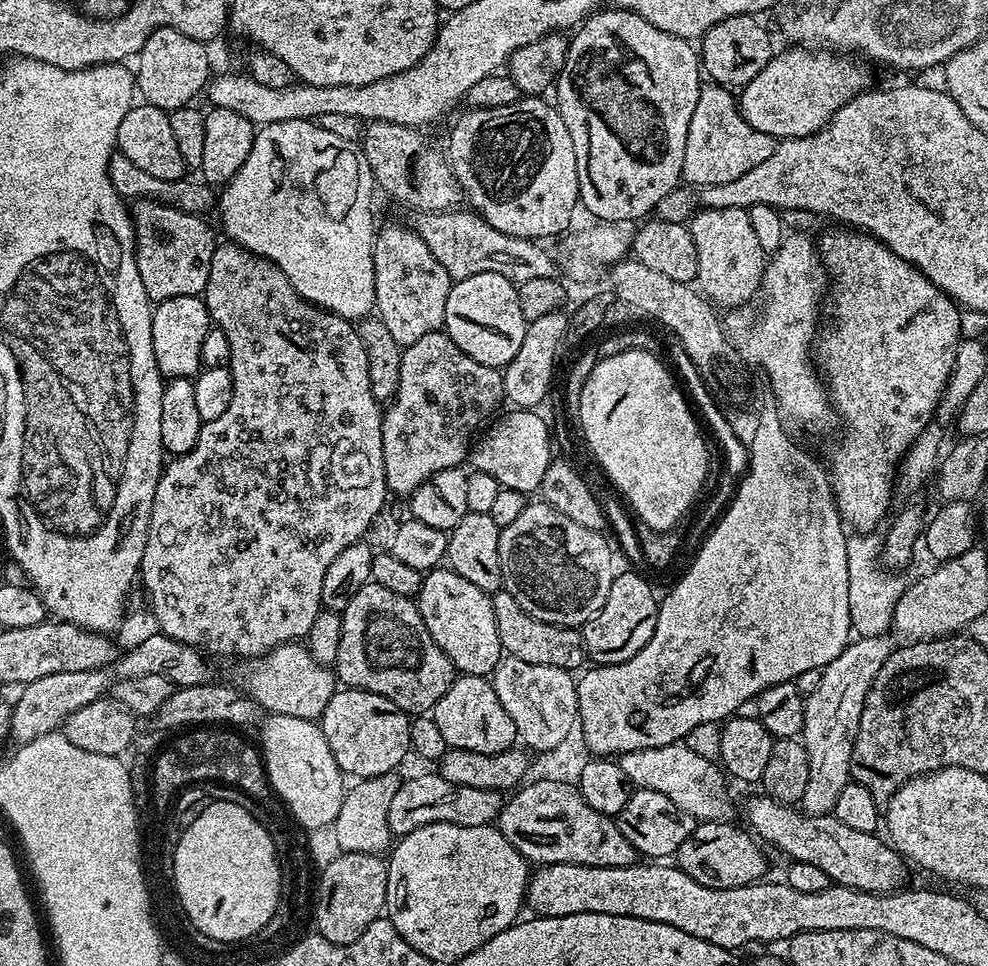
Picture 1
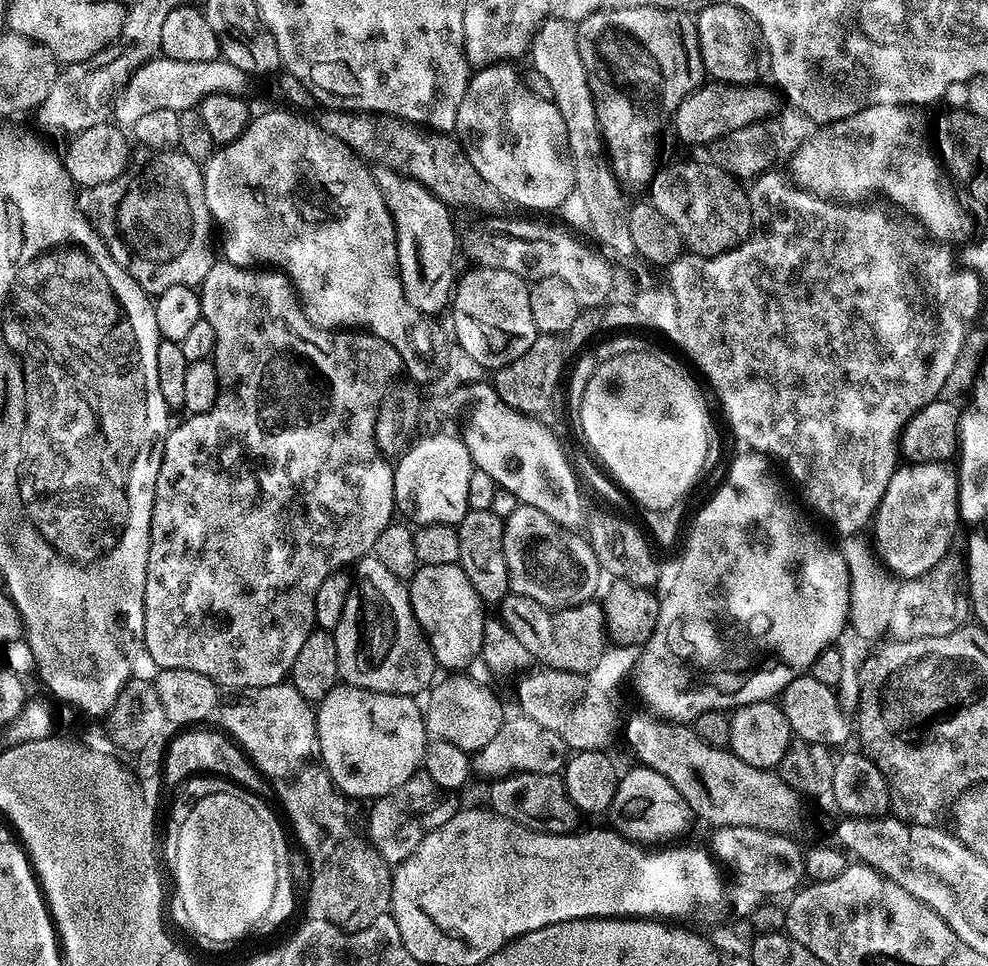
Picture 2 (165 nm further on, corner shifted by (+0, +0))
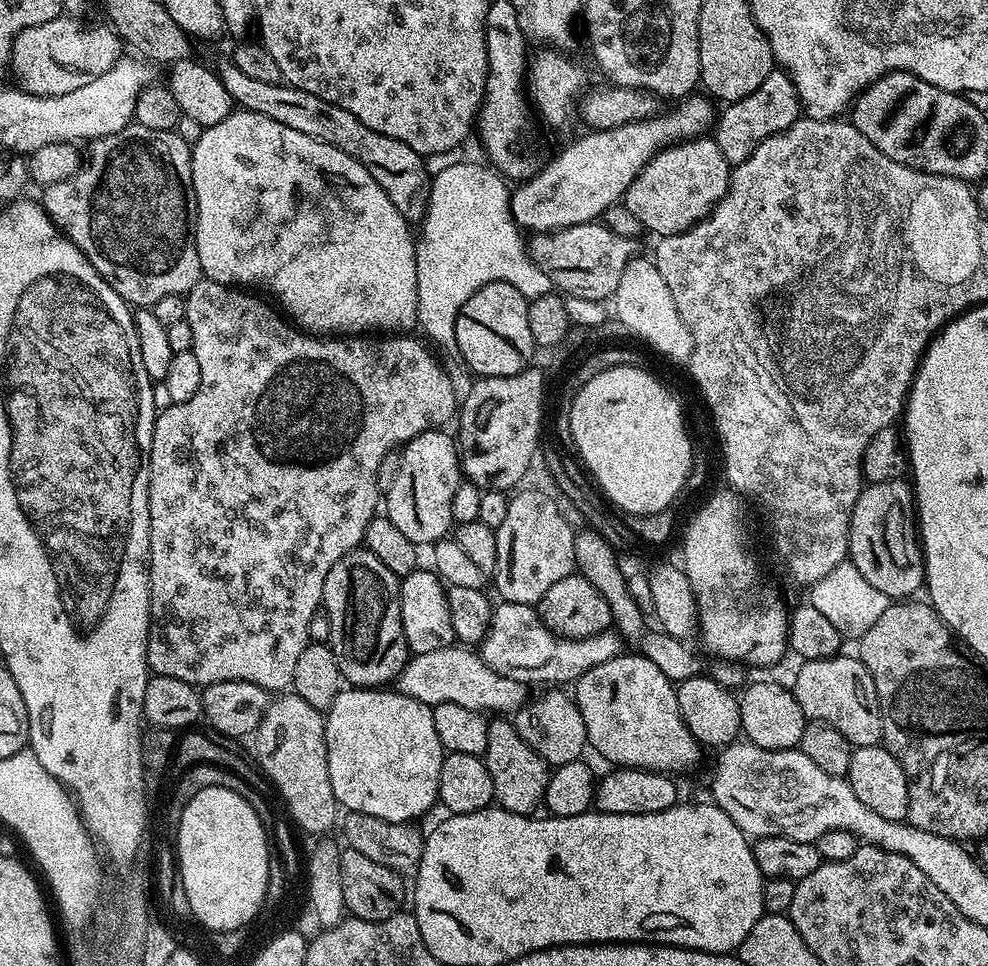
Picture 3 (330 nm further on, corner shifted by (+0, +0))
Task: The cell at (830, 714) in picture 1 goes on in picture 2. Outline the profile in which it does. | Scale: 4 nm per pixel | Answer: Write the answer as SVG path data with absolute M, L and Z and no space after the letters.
M949 554L944 557L938 566L934 566L933 570L927 571L926 574L922 574L918 578L903 581L899 585L893 600L894 610L889 614L891 635L899 640L917 640L938 634L950 634L950 630L958 630L963 624L969 623L970 605L963 572L964 564L961 557L959 560L956 554Z

